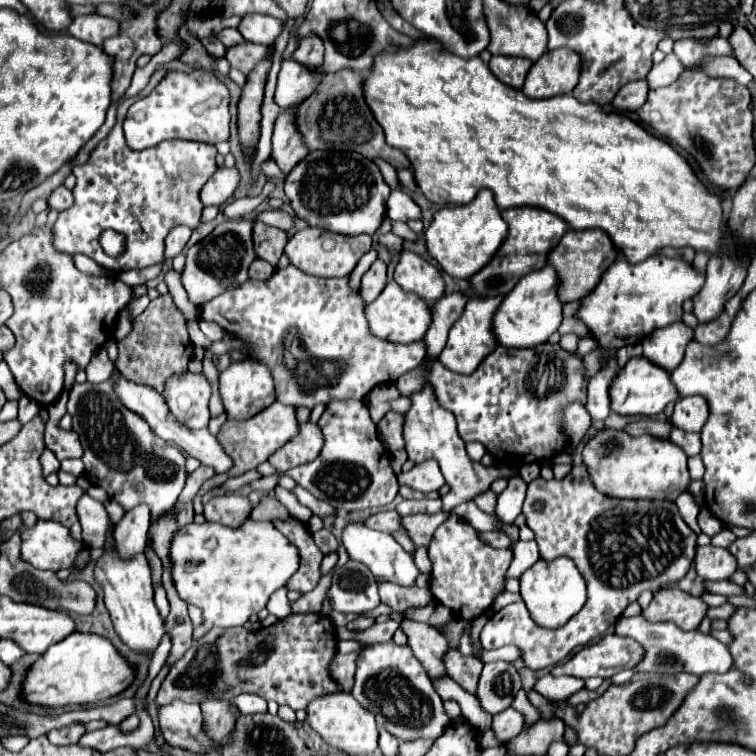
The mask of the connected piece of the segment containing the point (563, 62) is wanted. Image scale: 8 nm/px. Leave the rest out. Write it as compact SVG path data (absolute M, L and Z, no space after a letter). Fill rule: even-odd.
M569 48L549 50L537 62L533 62L523 94L529 98L553 98L569 94L581 74L581 58Z

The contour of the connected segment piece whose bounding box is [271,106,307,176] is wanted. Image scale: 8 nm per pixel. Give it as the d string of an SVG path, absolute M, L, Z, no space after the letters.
M295 106L281 112L281 116L275 122L273 130L273 160L281 168L281 172L287 176L293 166L307 156L307 148L301 142L301 136L295 128Z

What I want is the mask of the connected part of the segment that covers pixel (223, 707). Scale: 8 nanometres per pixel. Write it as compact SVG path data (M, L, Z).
M205 700L201 704L203 710L203 732L213 742L223 742L223 738L231 732L235 724L235 716L231 714L231 702L225 700Z

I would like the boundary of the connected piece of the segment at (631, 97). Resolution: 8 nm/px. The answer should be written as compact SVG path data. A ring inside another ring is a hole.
M635 80L635 82L627 82L627 86L623 86L623 90L619 90L619 94L615 94L613 106L623 112L627 112L627 110L635 112L639 106L643 106L645 100L647 100L647 82Z

